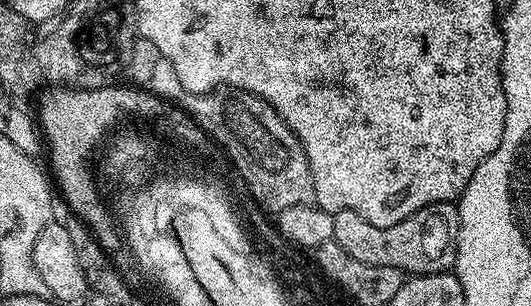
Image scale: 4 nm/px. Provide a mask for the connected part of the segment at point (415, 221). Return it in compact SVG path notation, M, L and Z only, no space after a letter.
M455 202L432 203L429 207L423 207L414 212L410 217L406 217L398 225L389 227L379 227L370 225L366 217L362 217L353 211L337 211L333 214L334 233L333 240L350 257L355 257L366 265L386 265L399 271L403 271L405 276L414 275L443 275L451 272L456 266L456 242L460 232L460 213Z

